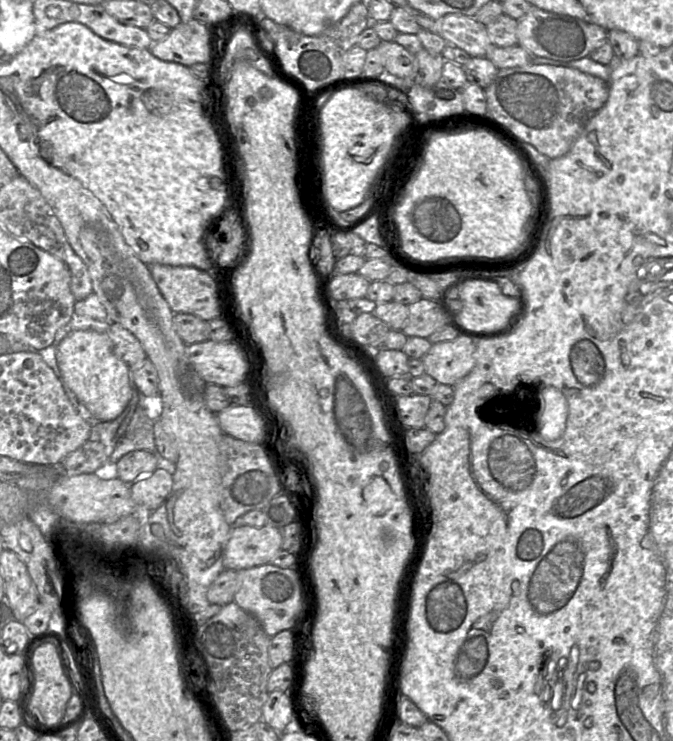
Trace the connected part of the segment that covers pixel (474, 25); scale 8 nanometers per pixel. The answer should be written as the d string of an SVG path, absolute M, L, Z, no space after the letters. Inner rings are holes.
M447 14L436 20L436 33L447 45L453 45L468 53L472 58L486 57L493 46L487 27L473 17Z

